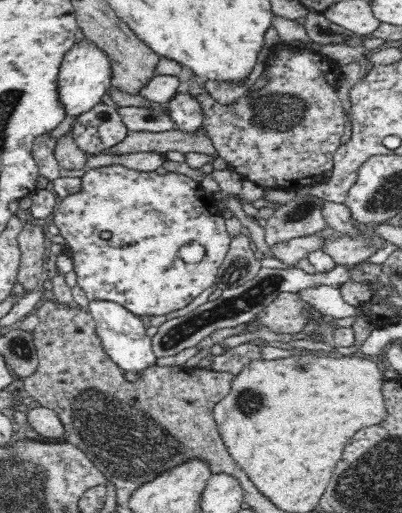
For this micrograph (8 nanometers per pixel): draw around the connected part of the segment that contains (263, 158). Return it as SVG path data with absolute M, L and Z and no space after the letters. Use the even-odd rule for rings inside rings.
M285 48L279 50L279 54L269 56L269 62L266 62L265 70L261 74L261 78L266 80L264 86L245 93L232 104L217 103L207 93L203 80L195 73L192 74L189 93L201 106L204 134L231 170L264 188L295 191L301 186L315 184L322 178L323 173L331 170L332 156L348 135L346 112L338 94L342 74L340 67L334 60L326 59L320 53L306 49L295 52Z

